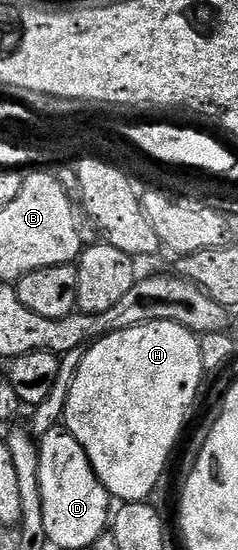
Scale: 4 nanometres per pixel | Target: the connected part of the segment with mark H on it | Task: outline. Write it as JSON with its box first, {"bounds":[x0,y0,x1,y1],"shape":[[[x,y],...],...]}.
{"bounds":[64,321,206,503],"shape":[[[156,321],[155,323],[136,325],[132,329],[124,329],[111,335],[105,335],[103,339],[97,339],[95,343],[86,348],[86,356],[80,362],[75,380],[72,381],[72,389],[66,398],[64,427],[72,437],[76,437],[76,441],[80,441],[84,453],[88,453],[88,461],[92,465],[92,469],[98,474],[99,481],[106,486],[106,490],[115,500],[122,503],[141,503],[151,498],[150,494],[157,489],[158,482],[161,481],[162,474],[165,473],[166,466],[170,463],[170,454],[173,453],[174,446],[177,445],[178,438],[181,437],[182,430],[186,427],[186,418],[189,417],[190,410],[193,409],[194,402],[198,399],[198,390],[202,387],[202,379],[206,378],[204,357],[200,355],[199,336],[184,325],[172,321]]]}

